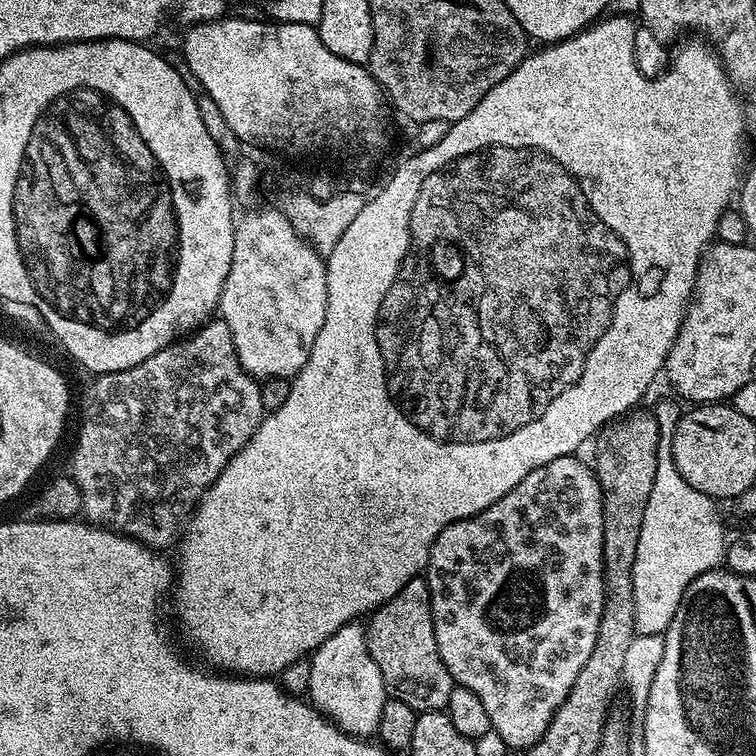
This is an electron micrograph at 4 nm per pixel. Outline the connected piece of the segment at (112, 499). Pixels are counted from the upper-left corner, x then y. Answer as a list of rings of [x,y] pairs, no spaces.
[[[219,318],[209,319],[187,338],[167,344],[158,354],[150,354],[146,362],[130,366],[130,370],[106,372],[93,380],[70,469],[72,479],[82,490],[83,519],[164,550],[181,535],[182,525],[195,512],[205,490],[258,430],[266,415],[260,384],[242,366],[230,330]]]

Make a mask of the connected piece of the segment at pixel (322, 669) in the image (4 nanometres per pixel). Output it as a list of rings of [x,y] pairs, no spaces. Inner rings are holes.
[[[353,622],[342,626],[342,630],[330,634],[330,638],[326,638],[326,642],[322,642],[311,653],[310,659],[312,665],[307,699],[343,732],[361,738],[375,737],[380,731],[382,706],[389,699],[389,694],[384,689],[384,679],[382,670],[378,670],[378,662],[370,658],[365,625]]]

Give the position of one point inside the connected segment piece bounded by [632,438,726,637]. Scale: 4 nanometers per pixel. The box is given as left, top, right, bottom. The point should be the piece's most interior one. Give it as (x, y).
(682, 537)

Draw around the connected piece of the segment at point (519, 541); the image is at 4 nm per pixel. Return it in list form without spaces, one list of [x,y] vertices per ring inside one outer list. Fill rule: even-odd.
[[[573,454],[554,458],[554,462],[546,462],[546,466],[538,466],[510,494],[498,498],[486,510],[474,514],[465,520],[454,522],[438,534],[434,546],[430,550],[426,579],[430,590],[432,617],[434,618],[434,638],[438,642],[438,654],[442,654],[444,665],[453,681],[466,690],[474,690],[490,714],[492,732],[500,735],[504,744],[523,750],[534,746],[546,734],[558,706],[566,702],[566,694],[570,694],[570,686],[574,686],[574,678],[582,671],[582,666],[590,659],[594,650],[594,642],[598,642],[598,622],[602,622],[604,609],[604,559],[602,558],[602,530],[604,529],[604,495],[591,463],[583,464],[579,455]]]

